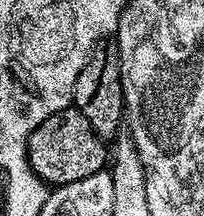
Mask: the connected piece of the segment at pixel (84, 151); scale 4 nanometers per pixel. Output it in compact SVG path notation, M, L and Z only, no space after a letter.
M73 106L60 110L48 118L26 139L26 158L31 170L47 185L57 186L80 182L92 174L103 171L108 164L107 145L88 126L88 118Z

